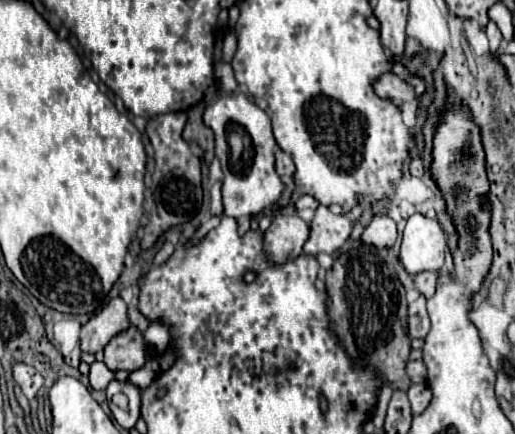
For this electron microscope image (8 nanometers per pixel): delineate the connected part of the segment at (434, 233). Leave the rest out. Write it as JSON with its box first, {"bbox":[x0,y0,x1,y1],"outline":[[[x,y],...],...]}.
{"bbox":[400,214,446,274],"outline":[[[414,214],[408,218],[402,236],[400,262],[410,274],[422,270],[440,270],[444,264],[446,252],[446,234],[440,228],[438,220],[426,218],[424,214]]]}

